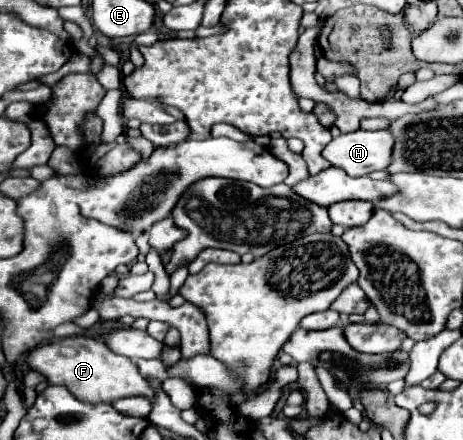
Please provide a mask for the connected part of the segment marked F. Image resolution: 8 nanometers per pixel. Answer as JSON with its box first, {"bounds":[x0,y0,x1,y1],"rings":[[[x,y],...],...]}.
{"bounds":[25,335,153,403],"rings":[[[87,335],[53,339],[47,345],[39,345],[25,357],[25,365],[29,367],[29,371],[37,371],[39,375],[43,375],[49,385],[65,385],[81,401],[113,403],[121,397],[131,395],[147,395],[149,399],[153,399],[149,383],[143,379],[131,359],[107,351],[107,345],[103,341]]]}

